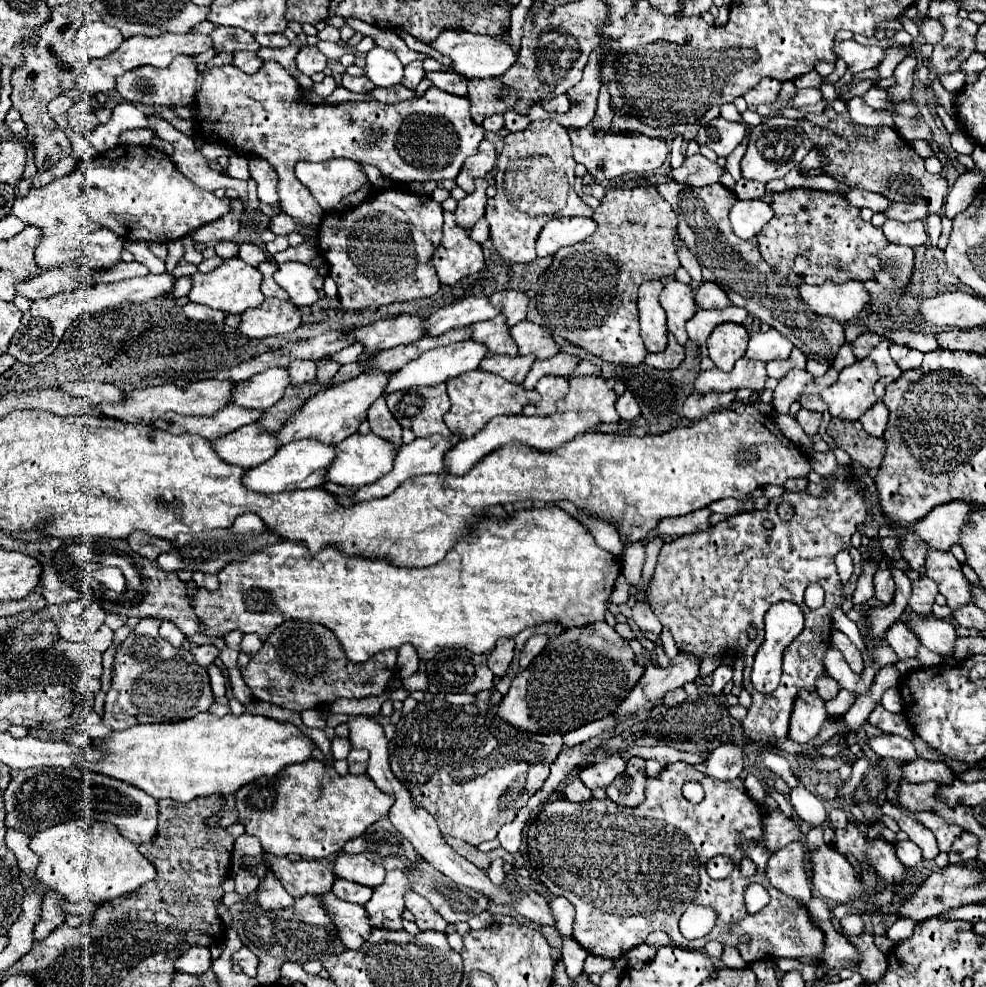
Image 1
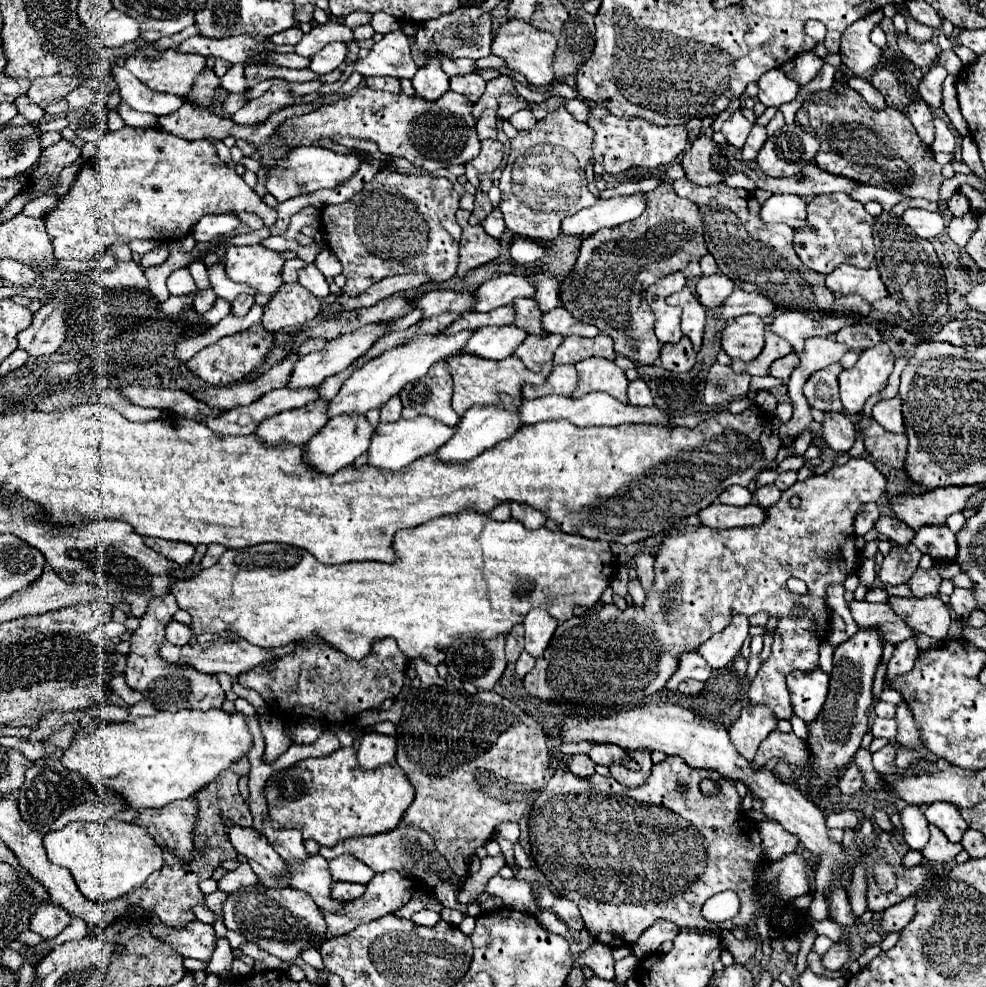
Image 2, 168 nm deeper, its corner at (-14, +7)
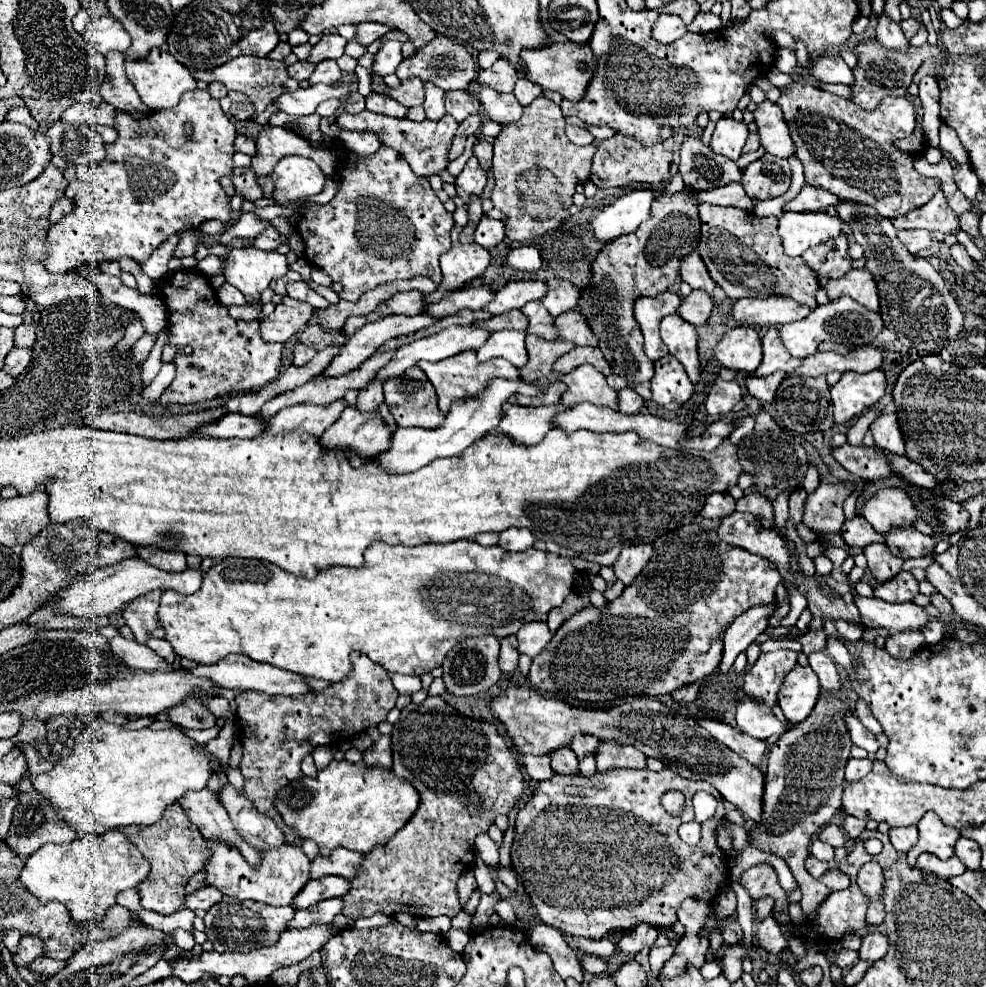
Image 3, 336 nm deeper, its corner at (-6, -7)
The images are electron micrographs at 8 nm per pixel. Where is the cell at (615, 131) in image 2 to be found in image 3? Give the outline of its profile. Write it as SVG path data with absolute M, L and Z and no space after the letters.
M614 134L608 140L598 140L598 150L592 158L592 176L590 180L598 188L610 186L630 186L630 184L660 184L674 158L674 140L668 138L656 146L640 146L634 138Z

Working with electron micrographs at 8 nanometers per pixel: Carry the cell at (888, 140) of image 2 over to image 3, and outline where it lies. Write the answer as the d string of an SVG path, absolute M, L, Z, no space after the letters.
M792 84L788 88L782 88L782 96L778 100L778 106L784 112L784 120L790 128L792 142L796 146L796 156L804 164L804 176L806 184L824 188L832 194L836 194L840 200L852 200L862 202L878 210L884 218L896 218L904 216L932 200L932 196L938 190L938 184L934 180L928 180L926 176L918 174L914 170L914 156L908 152L902 152L894 146L894 140L898 136L908 136L914 130L916 124L916 112L908 98L884 98L880 106L872 112L862 110L852 100L838 98L826 90L814 88L814 86L800 86Z

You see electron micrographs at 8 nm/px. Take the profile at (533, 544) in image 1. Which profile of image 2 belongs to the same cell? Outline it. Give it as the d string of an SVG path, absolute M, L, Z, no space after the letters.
M460 512L456 516L434 518L410 530L400 530L394 536L392 548L396 552L392 564L348 562L338 566L324 566L306 550L288 544L268 542L242 550L226 550L218 564L200 570L196 578L174 582L172 594L178 606L192 616L190 630L194 636L204 632L236 632L260 648L320 640L354 660L370 654L376 638L390 636L410 660L422 658L436 666L445 661L446 652L456 639L508 634L536 606L550 612L558 622L572 618L576 604L592 606L598 602L616 570L608 542L588 540L560 530L550 532L544 526L528 530L516 520L496 522L478 512Z

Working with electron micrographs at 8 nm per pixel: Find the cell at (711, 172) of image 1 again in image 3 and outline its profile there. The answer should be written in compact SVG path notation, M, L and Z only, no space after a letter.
M688 138L682 144L678 172L682 174L686 188L698 192L742 180L742 170L736 162L714 154L700 138Z

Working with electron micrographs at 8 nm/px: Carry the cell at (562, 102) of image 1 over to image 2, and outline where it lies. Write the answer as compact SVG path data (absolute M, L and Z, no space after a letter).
M568 100L566 102L566 108L568 108L568 112L578 120L578 122L586 122L588 120L588 114L590 114L590 108L582 102L582 100Z

